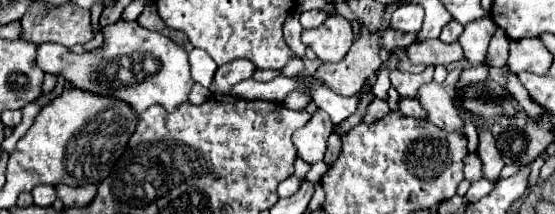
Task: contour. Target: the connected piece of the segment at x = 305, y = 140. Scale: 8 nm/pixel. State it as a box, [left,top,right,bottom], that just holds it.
[292,110,332,166]

